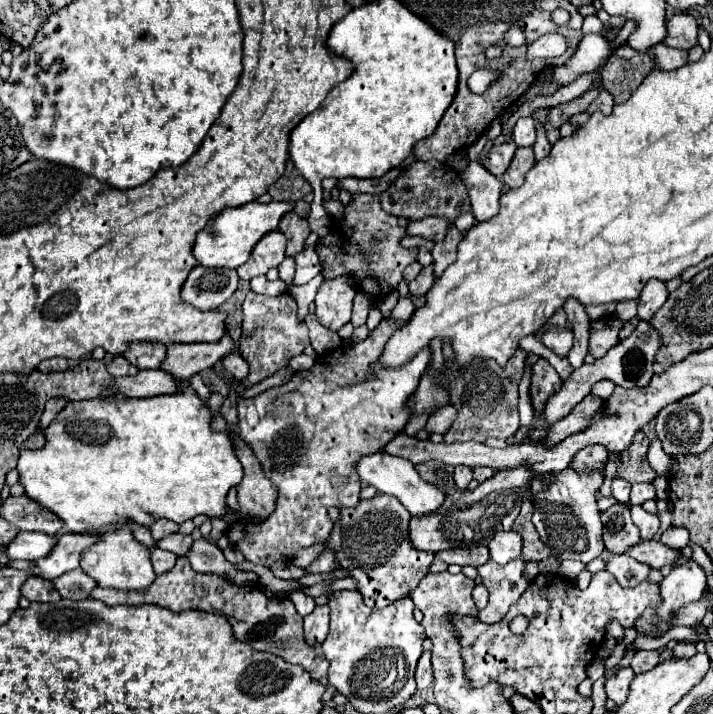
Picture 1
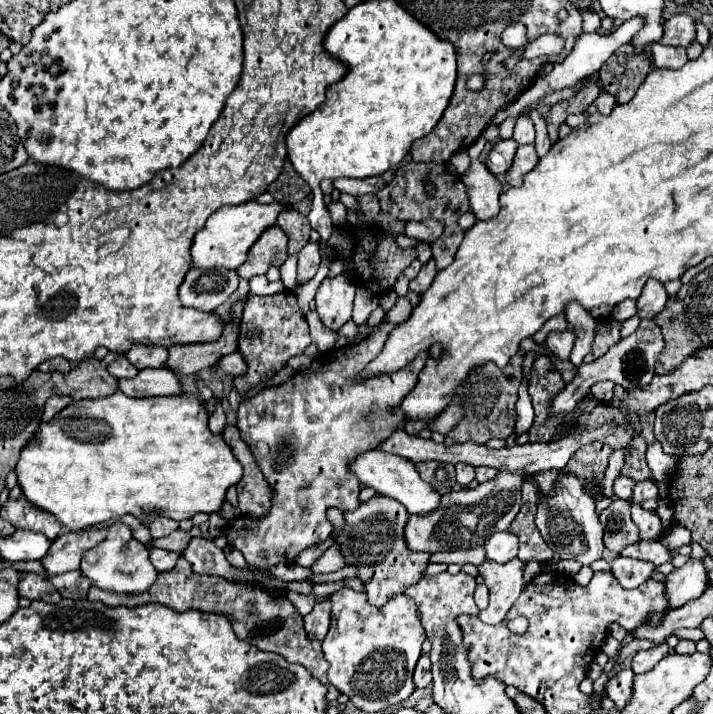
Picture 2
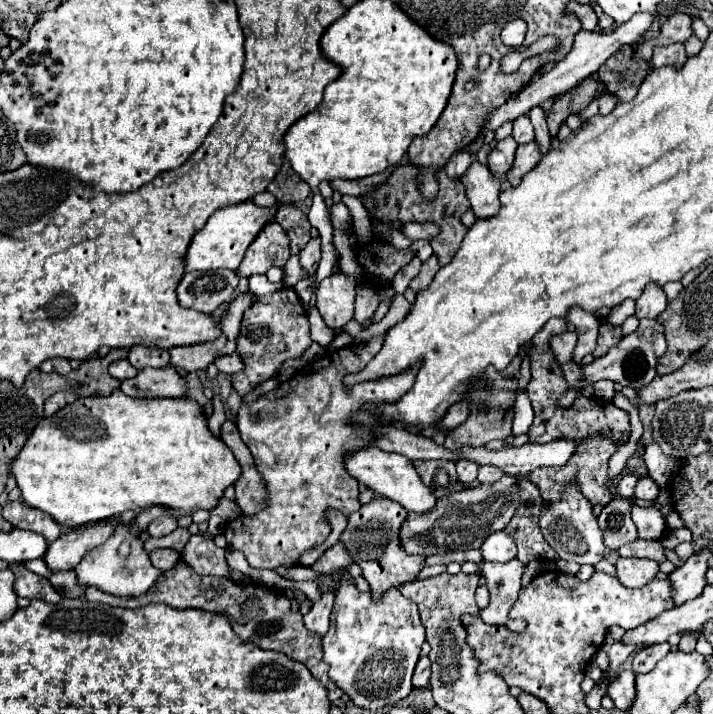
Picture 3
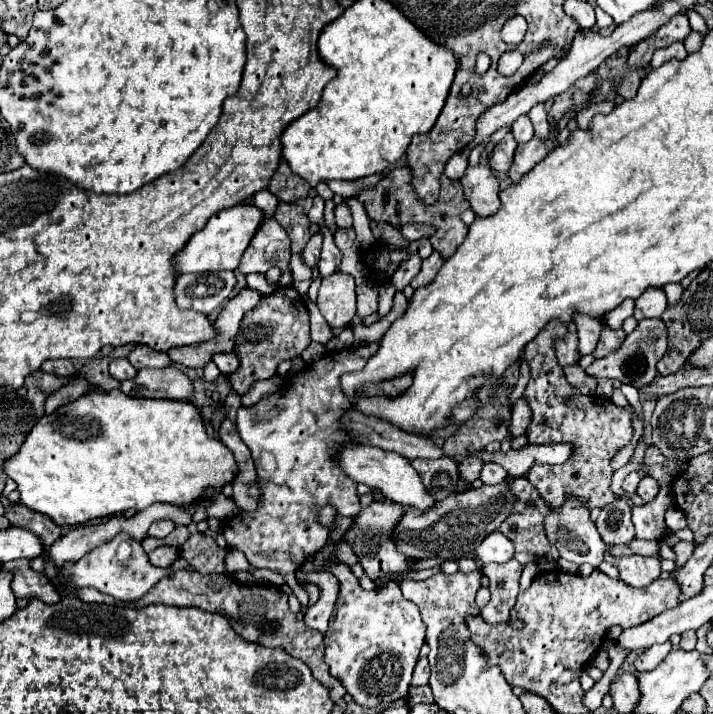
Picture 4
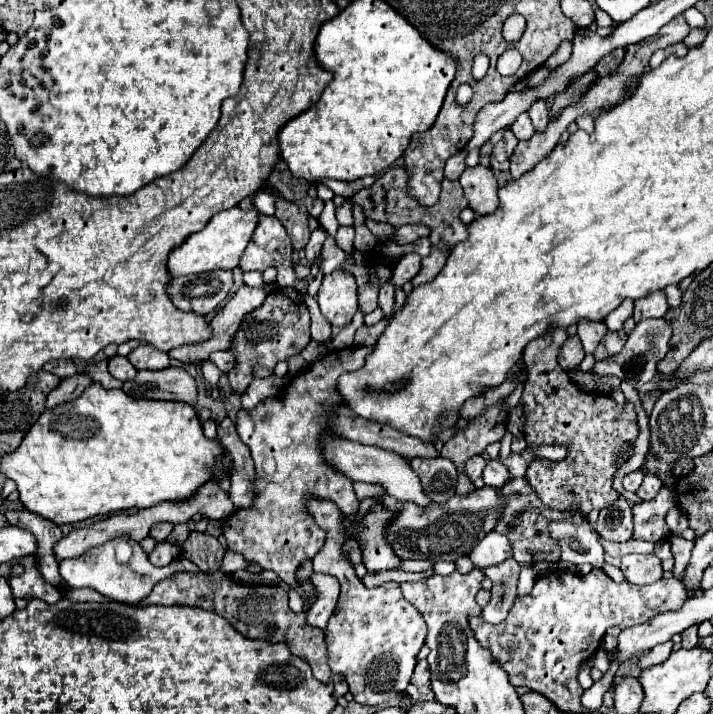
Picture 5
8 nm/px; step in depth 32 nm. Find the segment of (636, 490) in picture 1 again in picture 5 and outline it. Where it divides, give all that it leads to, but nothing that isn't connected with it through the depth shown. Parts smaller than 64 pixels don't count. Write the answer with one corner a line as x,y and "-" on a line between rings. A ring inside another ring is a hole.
646,474
644,484
638,488
636,494
638,494
640,500
652,500
652,498
660,492
660,488
662,488
660,478
658,478
658,476
652,476
652,474

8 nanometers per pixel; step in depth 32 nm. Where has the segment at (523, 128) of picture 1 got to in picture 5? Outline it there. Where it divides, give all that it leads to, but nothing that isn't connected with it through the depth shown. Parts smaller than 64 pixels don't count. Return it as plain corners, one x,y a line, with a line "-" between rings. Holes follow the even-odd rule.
522,112
522,114
514,120
514,124
510,126
510,130
514,132
514,136
516,136
518,140
528,140
528,138
534,134
534,126
532,126
532,122
530,122
528,112

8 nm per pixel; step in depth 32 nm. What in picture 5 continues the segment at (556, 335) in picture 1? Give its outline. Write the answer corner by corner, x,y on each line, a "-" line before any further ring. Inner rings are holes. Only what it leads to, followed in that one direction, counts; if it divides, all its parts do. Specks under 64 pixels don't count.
572,336
572,338
568,338
564,342
564,346
560,350
560,356
558,356
558,364
564,370
572,370
572,368
576,368
584,360
584,356
586,356
586,352
584,352
580,340
576,336

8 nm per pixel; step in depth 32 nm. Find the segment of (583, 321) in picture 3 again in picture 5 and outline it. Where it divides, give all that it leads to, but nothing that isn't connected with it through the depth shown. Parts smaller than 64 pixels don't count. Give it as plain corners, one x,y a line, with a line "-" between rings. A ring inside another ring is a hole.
600,322
600,324
578,324
578,338
580,338
586,354
592,354
596,350
596,346
602,342
606,332
608,332
608,328
604,322

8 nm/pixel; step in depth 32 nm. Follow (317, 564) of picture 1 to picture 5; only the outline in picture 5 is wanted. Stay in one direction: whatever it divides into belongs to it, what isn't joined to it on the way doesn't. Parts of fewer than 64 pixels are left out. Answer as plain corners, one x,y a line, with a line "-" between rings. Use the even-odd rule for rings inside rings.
348,538
344,544
344,550
348,552
348,558
352,560
353,565
362,563
362,550
354,538

